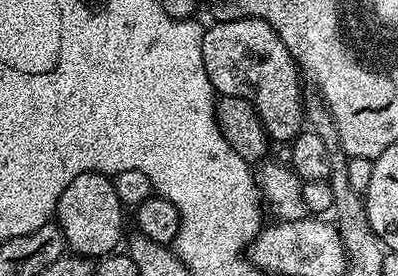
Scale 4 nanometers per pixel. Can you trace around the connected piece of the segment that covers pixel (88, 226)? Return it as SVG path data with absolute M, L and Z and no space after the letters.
M105 173L77 175L77 179L73 179L73 183L69 183L69 187L65 187L65 191L61 191L61 199L55 208L55 217L59 229L63 233L66 248L72 254L79 254L79 256L88 259L105 257L120 248L125 237L125 232L123 233L123 213L125 213L125 206L121 203L121 199L117 199L114 180Z

